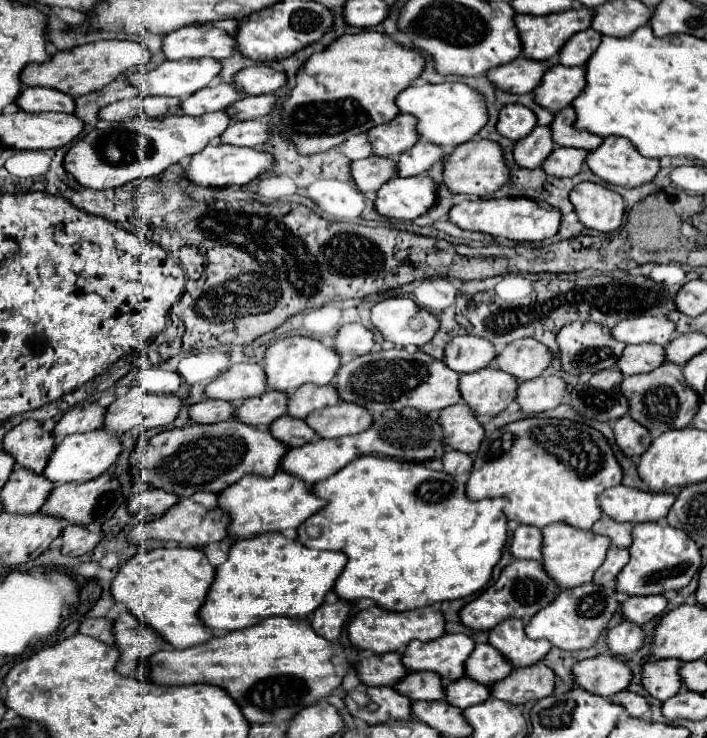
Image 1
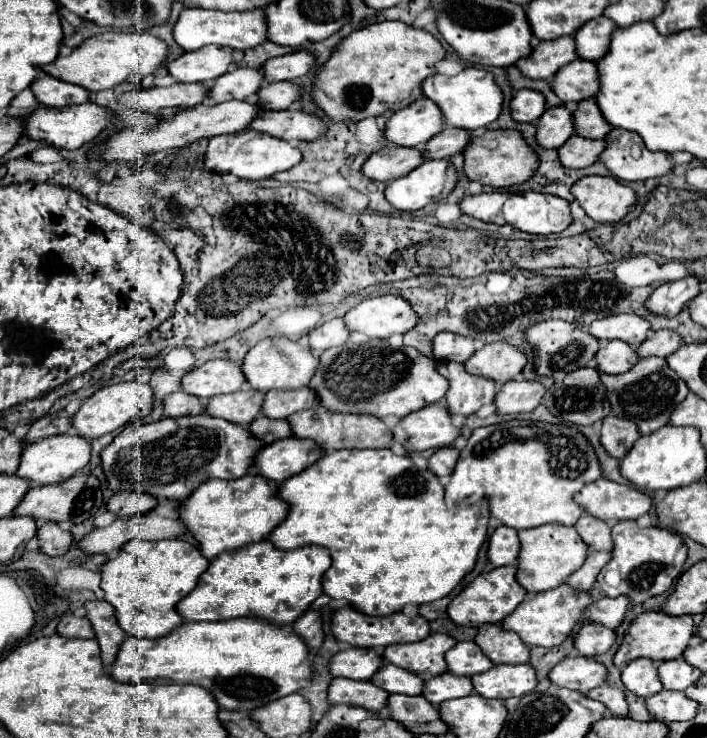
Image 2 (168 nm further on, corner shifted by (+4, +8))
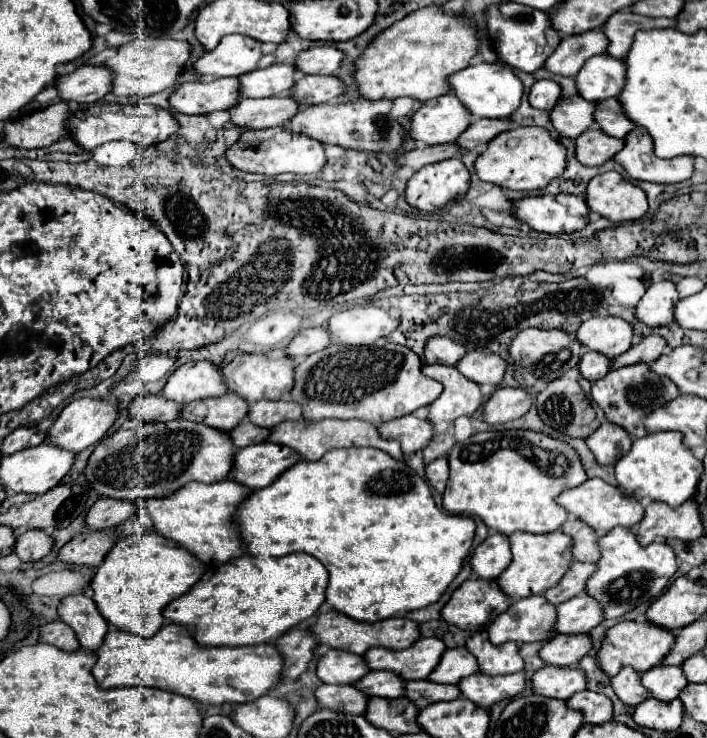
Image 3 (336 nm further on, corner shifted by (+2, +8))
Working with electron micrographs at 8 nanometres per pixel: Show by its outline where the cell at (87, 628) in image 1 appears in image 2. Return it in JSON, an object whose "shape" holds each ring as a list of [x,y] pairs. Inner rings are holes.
{"shape":[[[65,615],[57,625],[57,633],[65,637],[77,637],[77,639],[95,639],[95,631],[89,619],[77,615]]]}

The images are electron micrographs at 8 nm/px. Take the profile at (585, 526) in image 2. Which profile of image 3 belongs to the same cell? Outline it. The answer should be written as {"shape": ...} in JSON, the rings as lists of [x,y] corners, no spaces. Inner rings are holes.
{"shape":[[[567,519],[563,523],[561,531],[573,539],[571,553],[573,553],[575,561],[597,563],[597,559],[599,559],[599,547],[595,547],[597,535],[595,535],[595,531],[591,531],[591,527],[579,523],[579,519]]]}

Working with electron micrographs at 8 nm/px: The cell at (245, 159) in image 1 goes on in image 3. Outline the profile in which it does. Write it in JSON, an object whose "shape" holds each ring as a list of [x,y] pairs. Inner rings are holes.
{"shape":[[[273,127],[273,129],[257,129],[257,131],[245,131],[235,147],[227,151],[227,159],[233,167],[249,171],[249,173],[261,173],[261,175],[279,175],[279,173],[295,173],[295,175],[307,175],[317,173],[327,163],[325,147],[321,141],[311,139],[301,133],[293,133],[287,127]]]}

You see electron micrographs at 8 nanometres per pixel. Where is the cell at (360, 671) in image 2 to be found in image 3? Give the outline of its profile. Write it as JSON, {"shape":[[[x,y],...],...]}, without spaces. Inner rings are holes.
{"shape":[[[329,649],[317,663],[317,677],[323,683],[355,683],[357,679],[345,677],[363,677],[369,669],[363,663],[361,655]]]}

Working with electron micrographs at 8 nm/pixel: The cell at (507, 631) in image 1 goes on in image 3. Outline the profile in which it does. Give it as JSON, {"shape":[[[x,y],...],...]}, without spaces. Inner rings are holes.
{"shape":[[[479,631],[467,639],[465,647],[469,649],[469,653],[475,655],[475,659],[479,663],[479,673],[483,673],[483,675],[495,677],[495,675],[523,671],[523,659],[519,657],[517,643],[493,645],[493,643],[489,643],[487,633]]]}

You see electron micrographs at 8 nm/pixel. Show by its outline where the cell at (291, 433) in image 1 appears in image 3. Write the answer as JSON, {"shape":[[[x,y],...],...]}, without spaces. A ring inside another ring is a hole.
{"shape":[[[243,419],[235,429],[229,431],[229,439],[235,447],[247,447],[253,443],[263,443],[267,439],[267,429],[255,427],[249,419]]]}

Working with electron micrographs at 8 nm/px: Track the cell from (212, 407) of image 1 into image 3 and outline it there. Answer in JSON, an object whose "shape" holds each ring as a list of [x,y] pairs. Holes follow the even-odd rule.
{"shape":[[[143,395],[131,401],[129,417],[137,423],[173,421],[179,417],[179,405],[163,399],[161,395]]]}

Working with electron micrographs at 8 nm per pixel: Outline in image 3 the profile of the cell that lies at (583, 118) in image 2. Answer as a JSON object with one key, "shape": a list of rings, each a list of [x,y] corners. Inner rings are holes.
{"shape":[[[605,99],[597,103],[597,125],[607,131],[611,137],[625,137],[629,131],[633,131],[637,125],[623,113],[619,99]]]}

